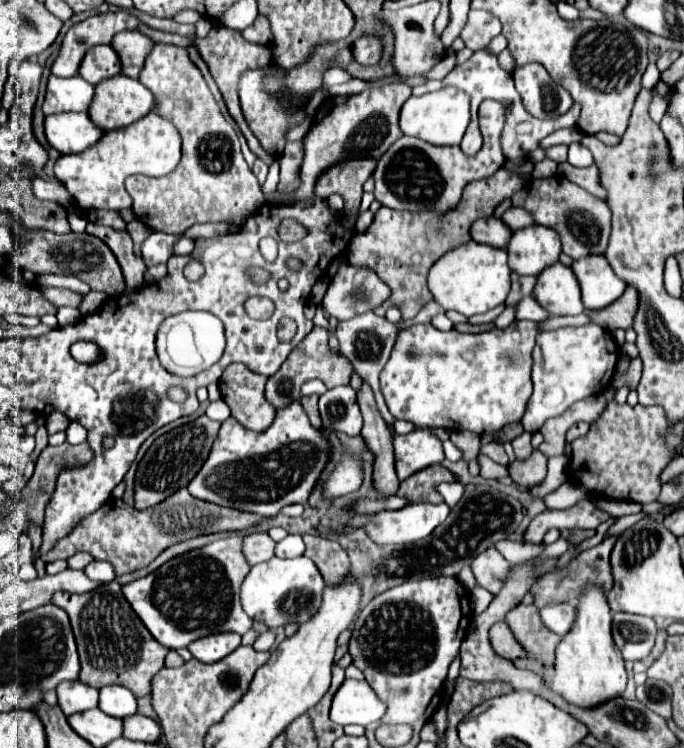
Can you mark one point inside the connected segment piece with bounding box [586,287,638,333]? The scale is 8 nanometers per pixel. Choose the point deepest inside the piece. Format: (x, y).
(619, 315)

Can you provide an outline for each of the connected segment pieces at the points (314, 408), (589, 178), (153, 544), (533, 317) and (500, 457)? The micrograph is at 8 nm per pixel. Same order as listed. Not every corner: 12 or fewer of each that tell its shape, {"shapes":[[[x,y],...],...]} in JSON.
{"shapes":[[[318,395],[302,397],[302,405],[310,423],[320,429]],[[558,165],[558,175],[606,199],[596,165],[578,169]],[[178,489],[136,511],[110,499],[40,559],[86,551],[114,573],[180,541],[264,517]],[[522,297],[516,319],[546,321],[550,315],[534,297]],[[500,443],[482,445],[478,455],[508,465],[508,455]]]}

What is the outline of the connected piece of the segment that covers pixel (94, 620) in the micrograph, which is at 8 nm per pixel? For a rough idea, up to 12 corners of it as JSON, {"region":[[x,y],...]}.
{"region":[[116,581],[56,593],[96,689],[150,693],[168,649]]}

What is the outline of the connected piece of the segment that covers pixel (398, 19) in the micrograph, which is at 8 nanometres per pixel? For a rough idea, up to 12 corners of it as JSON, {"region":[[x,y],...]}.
{"region":[[438,1],[374,17],[394,35],[396,75],[428,73],[446,57]]}

